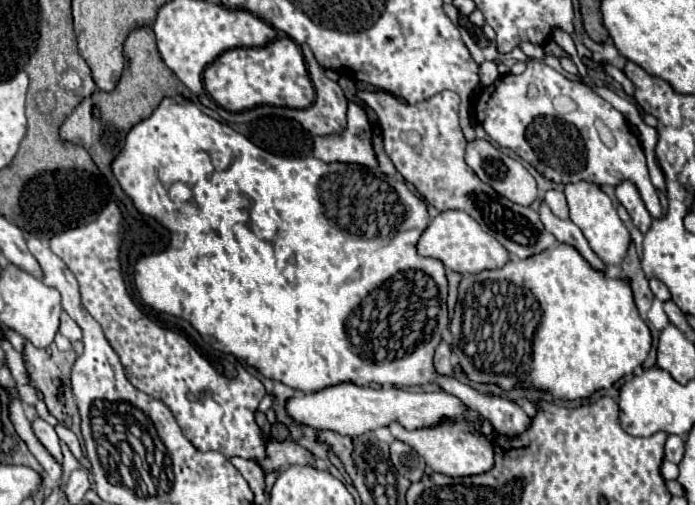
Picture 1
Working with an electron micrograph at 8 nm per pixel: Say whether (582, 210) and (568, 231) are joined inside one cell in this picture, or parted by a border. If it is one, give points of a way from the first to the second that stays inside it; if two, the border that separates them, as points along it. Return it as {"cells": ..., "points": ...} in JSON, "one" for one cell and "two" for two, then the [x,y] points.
{"cells":"two","points":[[569,219],[580,228],[590,248],[601,258],[601,261],[606,266]]}

